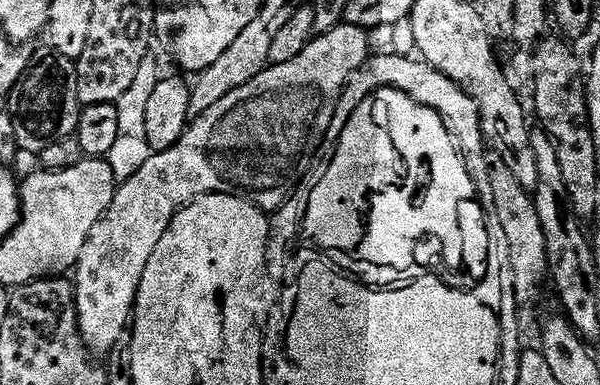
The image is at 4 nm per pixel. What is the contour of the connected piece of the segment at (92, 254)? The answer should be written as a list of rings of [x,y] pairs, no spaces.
[[[347,22],[338,25],[334,30],[330,30],[326,34],[316,36],[308,43],[306,50],[302,50],[302,54],[298,54],[298,58],[290,58],[290,62],[282,62],[281,64],[274,64],[265,68],[264,71],[258,73],[250,82],[246,82],[246,86],[238,86],[238,90],[226,94],[226,98],[222,98],[222,102],[214,102],[214,106],[210,106],[210,110],[206,110],[189,123],[182,139],[174,146],[170,146],[170,150],[155,153],[146,162],[146,166],[142,166],[142,170],[138,170],[138,174],[134,174],[134,178],[123,181],[117,187],[114,198],[106,210],[106,214],[97,222],[94,230],[90,230],[90,238],[86,242],[86,246],[82,246],[82,254],[78,258],[74,269],[76,317],[78,318],[78,326],[80,327],[80,338],[85,348],[88,349],[93,357],[107,358],[112,352],[112,347],[125,339],[126,333],[130,328],[130,321],[134,316],[136,291],[142,282],[142,274],[146,270],[146,262],[150,262],[150,254],[154,254],[154,246],[158,246],[158,242],[162,242],[162,234],[166,234],[170,222],[180,209],[185,208],[187,204],[191,204],[193,200],[197,200],[200,196],[210,195],[211,192],[226,194],[227,196],[240,196],[243,200],[250,201],[254,207],[265,210],[281,208],[288,201],[289,196],[292,195],[297,184],[300,183],[300,177],[306,174],[306,170],[310,166],[310,162],[314,158],[318,146],[322,146],[322,142],[326,138],[326,130],[330,130],[330,118],[334,118],[336,107],[338,106],[345,86],[348,84],[348,79],[370,58],[370,51],[368,52],[368,36],[369,33],[365,29],[355,28]]]

